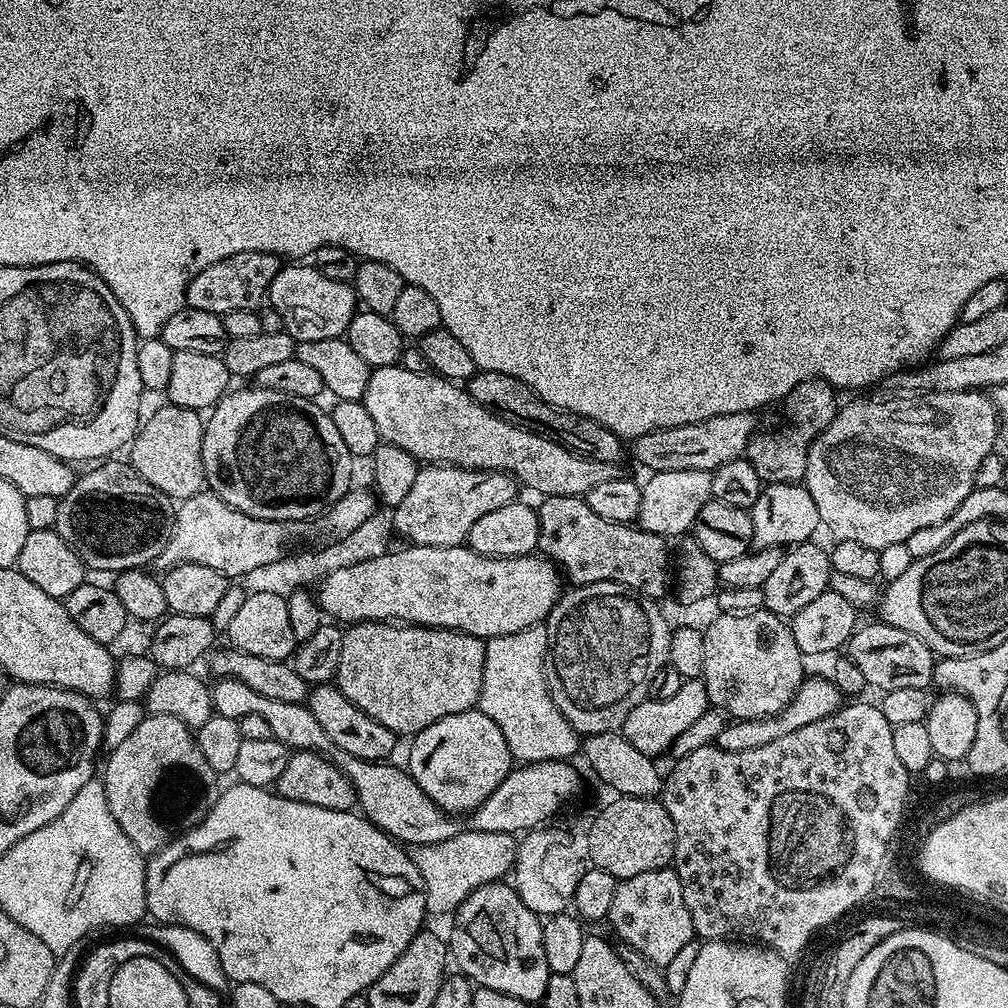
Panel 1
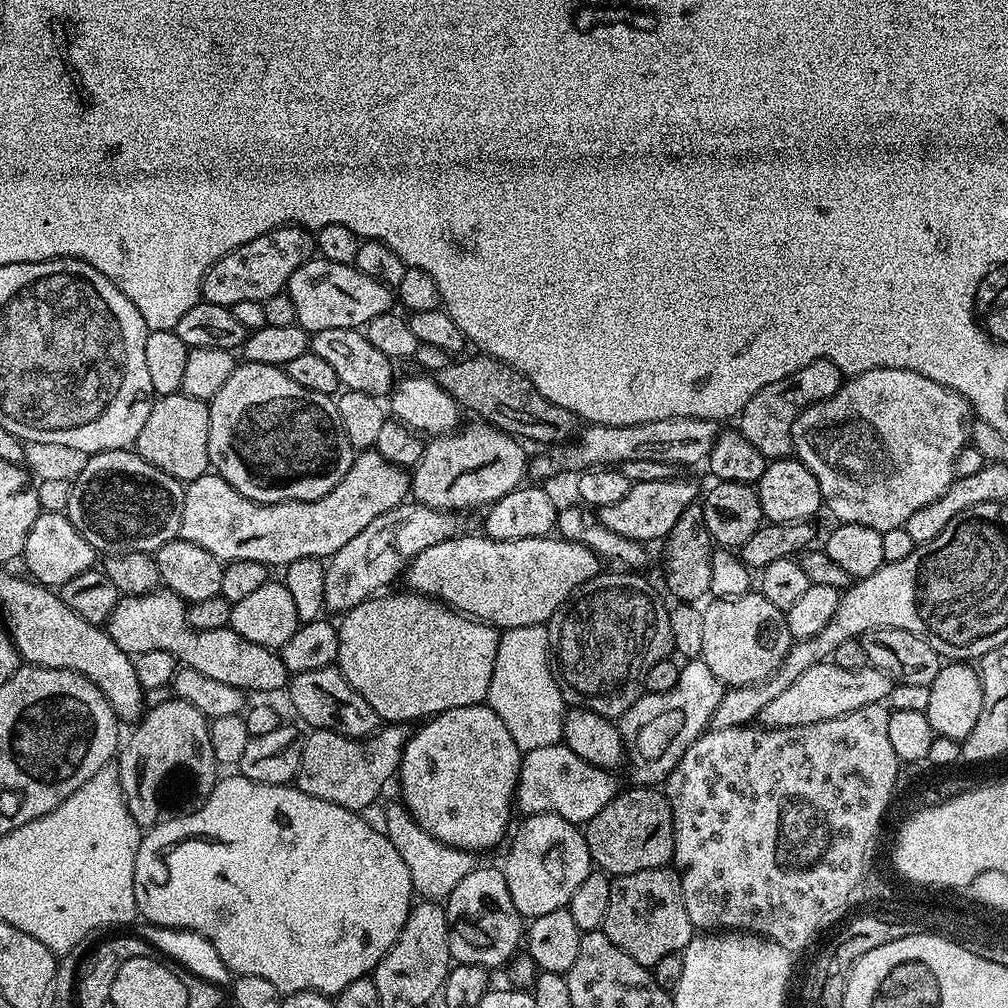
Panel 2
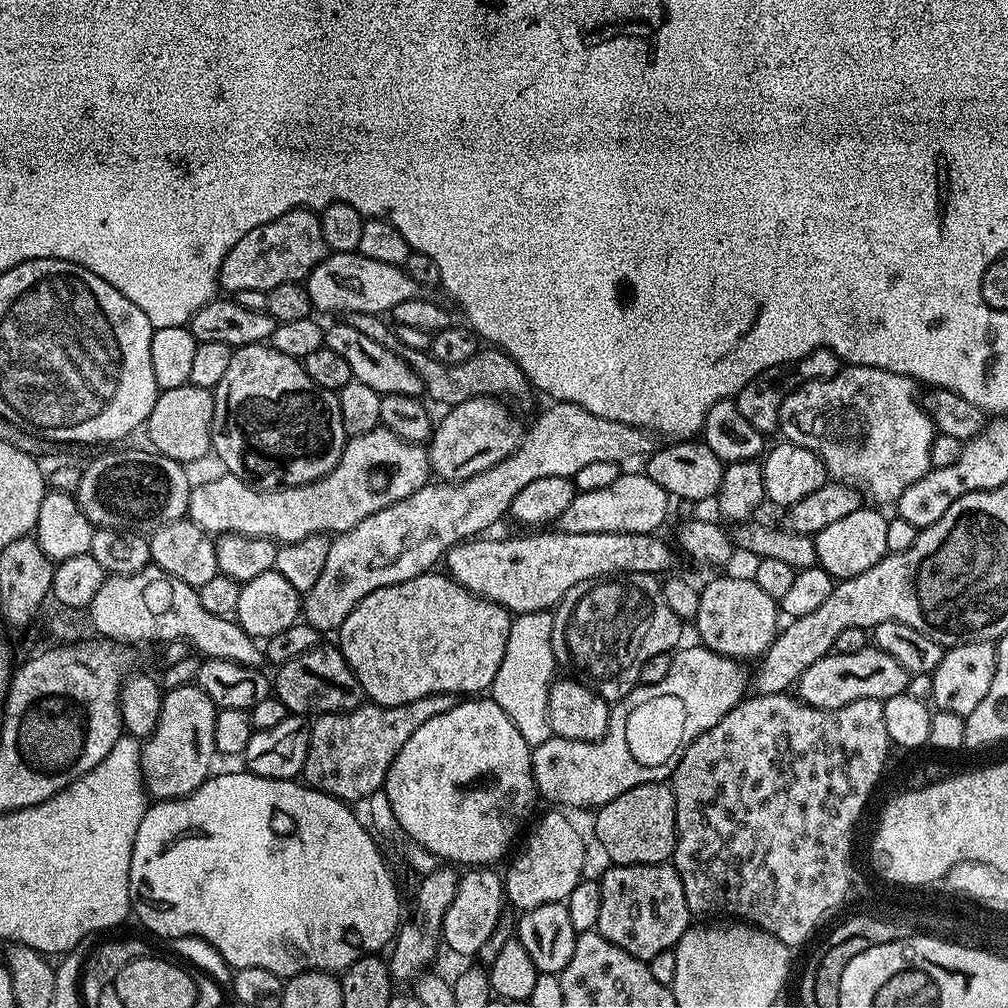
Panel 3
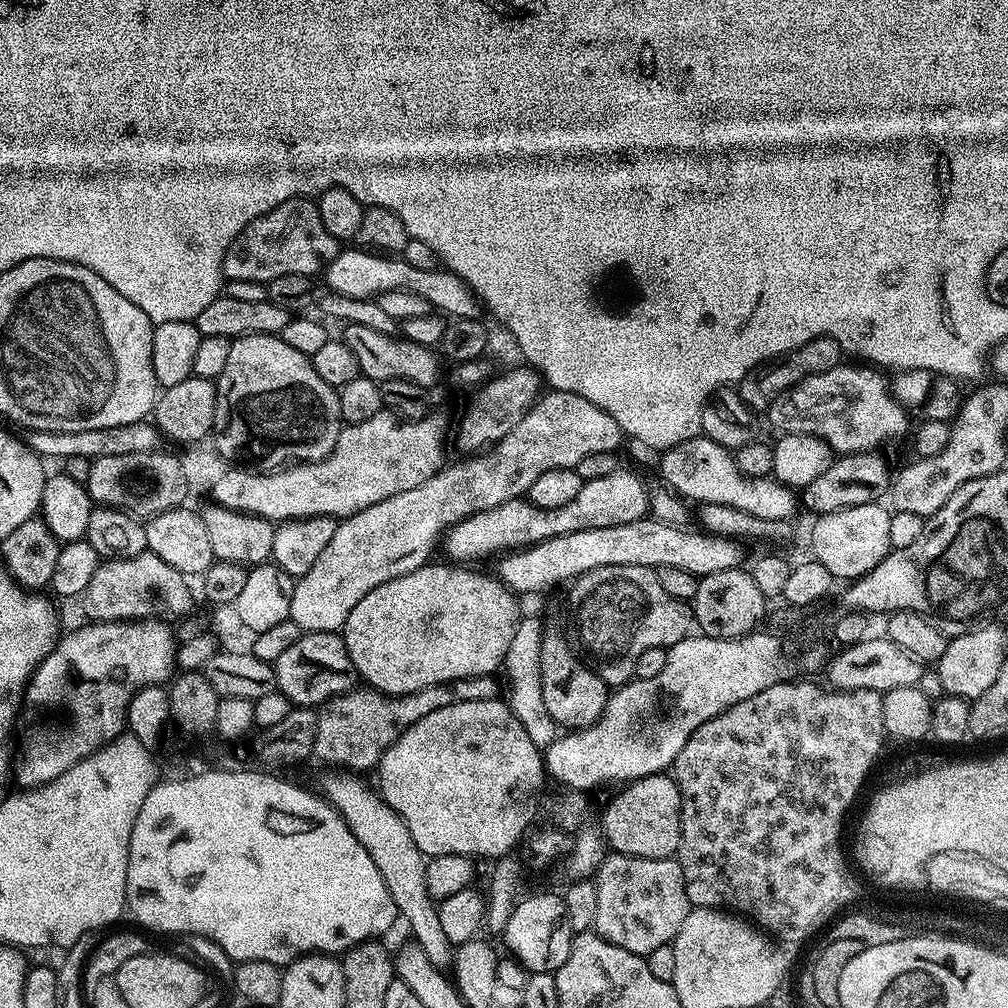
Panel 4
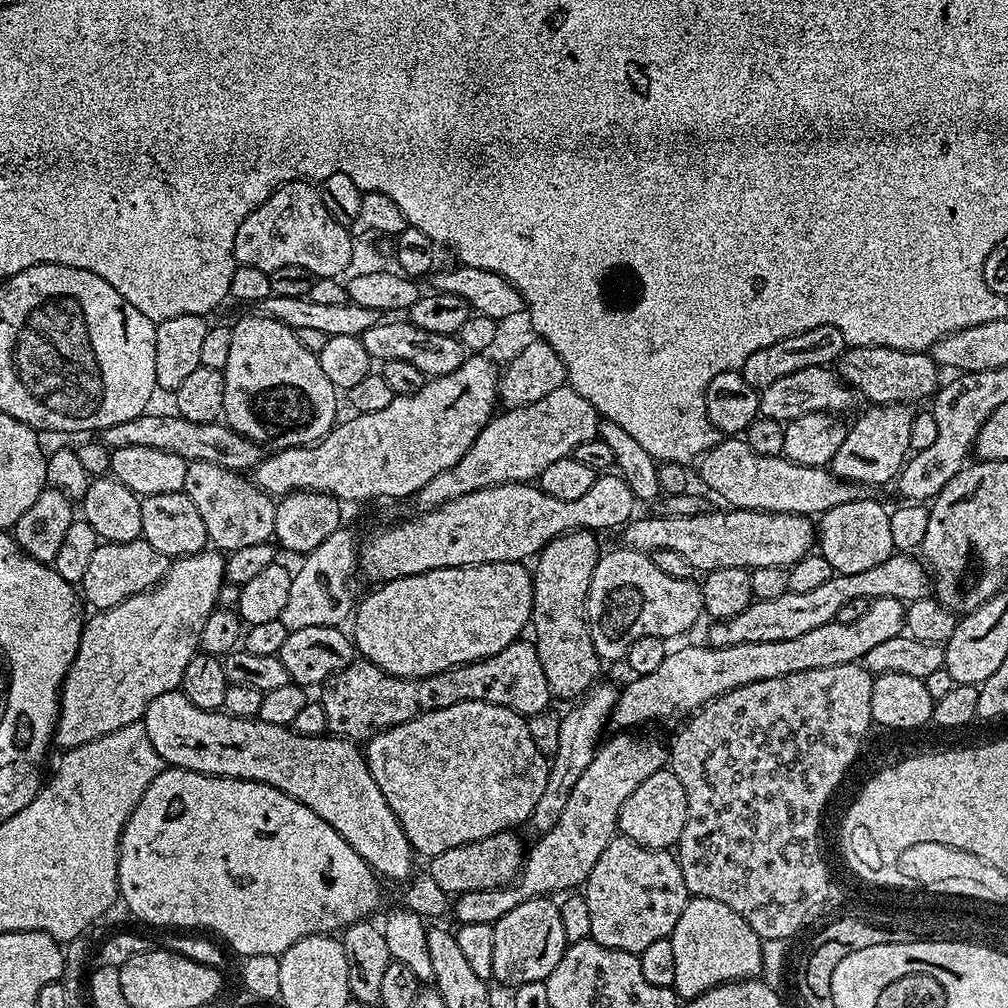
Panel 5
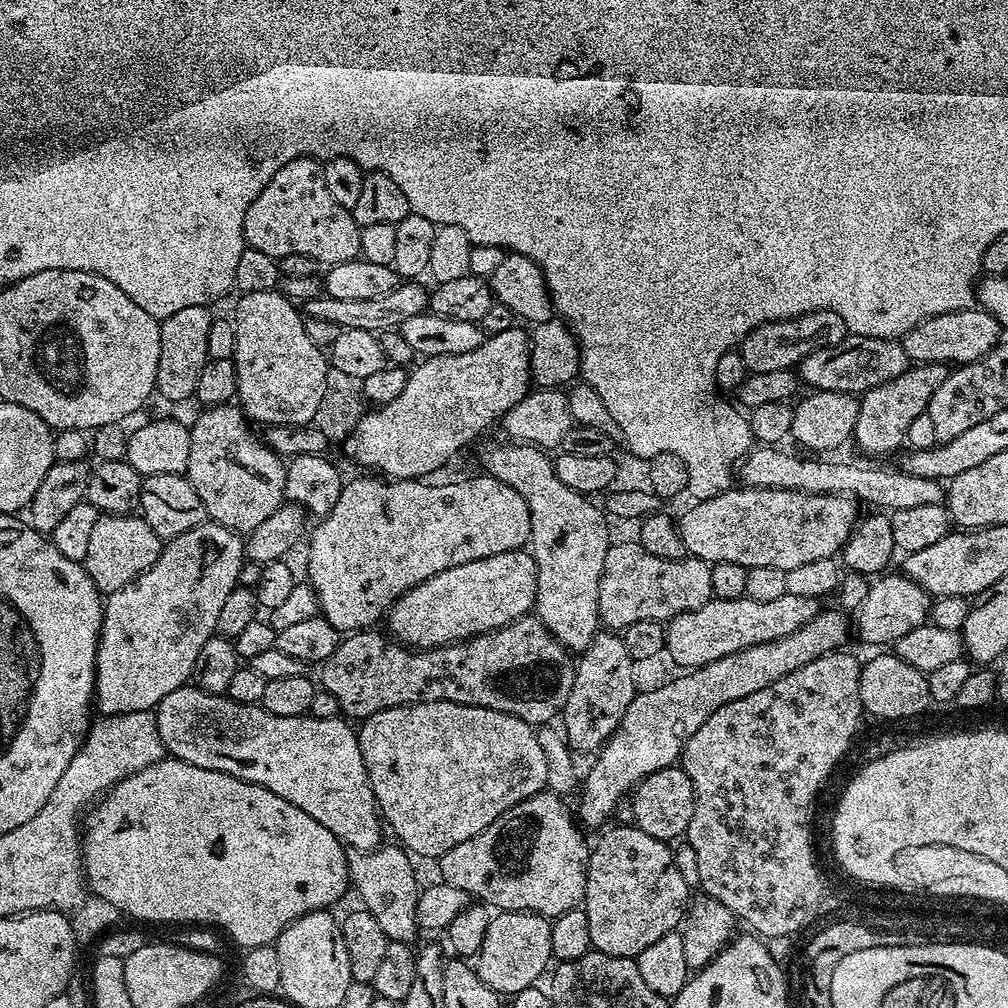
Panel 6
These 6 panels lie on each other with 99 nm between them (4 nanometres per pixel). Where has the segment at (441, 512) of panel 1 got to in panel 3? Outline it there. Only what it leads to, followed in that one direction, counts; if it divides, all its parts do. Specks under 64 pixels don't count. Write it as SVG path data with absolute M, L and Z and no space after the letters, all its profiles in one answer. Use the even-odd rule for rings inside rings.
M494 396L470 398L470 402L451 405L445 411L448 413L441 420L438 420L431 435L430 443L427 445L428 466L431 475L440 482L455 482L470 478L484 470L490 470L492 466L502 462L520 445L526 431L525 425L520 425L512 417L511 410L513 411L505 401Z

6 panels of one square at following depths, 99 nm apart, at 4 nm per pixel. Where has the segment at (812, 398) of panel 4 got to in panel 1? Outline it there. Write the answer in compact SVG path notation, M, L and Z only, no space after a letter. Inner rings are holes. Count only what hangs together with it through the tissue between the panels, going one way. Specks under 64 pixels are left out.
M969 390L967 392L926 392L923 394L900 394L897 400L852 400L849 404L841 403L837 414L830 422L830 426L826 426L817 434L808 445L808 465L804 471L804 479L802 481L804 487L810 490L810 498L814 498L814 506L818 506L818 514L820 515L820 523L826 529L829 528L833 532L836 540L849 540L850 542L858 542L861 546L870 546L874 549L882 549L886 546L894 546L895 544L905 544L910 538L910 534L917 533L918 530L926 530L930 526L934 526L938 522L942 522L946 518L950 518L950 514L954 514L954 510L958 510L958 506L962 506L962 502L968 497L973 488L976 487L976 475L978 474L978 466L982 466L982 458L986 458L986 454L990 454L996 447L998 441L998 417L996 408L992 405L991 399L983 391Z

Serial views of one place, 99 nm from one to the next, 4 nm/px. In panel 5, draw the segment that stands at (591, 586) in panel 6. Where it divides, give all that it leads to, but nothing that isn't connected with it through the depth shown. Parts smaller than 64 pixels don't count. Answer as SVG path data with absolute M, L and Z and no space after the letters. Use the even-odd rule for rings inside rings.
M573 530L556 536L535 557L536 568L532 572L531 631L536 631L534 643L542 662L542 674L546 674L548 689L558 701L575 701L584 695L601 678L600 655L590 642L588 625L584 619L584 603L590 590L590 578L594 566L600 560L602 547L592 530Z

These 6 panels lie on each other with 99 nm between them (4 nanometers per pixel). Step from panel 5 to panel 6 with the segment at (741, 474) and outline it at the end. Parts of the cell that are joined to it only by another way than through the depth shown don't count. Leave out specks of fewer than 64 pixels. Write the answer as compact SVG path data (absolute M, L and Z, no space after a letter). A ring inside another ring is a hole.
M756 446L744 457L738 468L740 476L749 488L785 488L810 494L838 494L851 496L863 504L873 504L873 509L887 510L889 513L898 510L911 510L913 506L934 506L944 504L946 488L939 480L918 478L903 470L895 472L892 468L879 468L879 463L855 464L852 460L840 460L831 464L828 458L808 458L799 460L792 452L783 452L780 446Z

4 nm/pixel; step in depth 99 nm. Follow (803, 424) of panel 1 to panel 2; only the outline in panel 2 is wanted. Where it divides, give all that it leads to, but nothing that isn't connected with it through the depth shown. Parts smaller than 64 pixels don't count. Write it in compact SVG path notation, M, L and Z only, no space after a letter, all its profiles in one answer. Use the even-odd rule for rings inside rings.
M815 360L810 366L802 366L802 370L794 370L786 378L758 390L750 402L741 410L738 417L738 431L744 435L746 442L752 443L754 450L762 454L765 461L783 460L793 455L792 427L798 414L804 408L817 404L820 400L838 394L844 385L844 373L829 360Z

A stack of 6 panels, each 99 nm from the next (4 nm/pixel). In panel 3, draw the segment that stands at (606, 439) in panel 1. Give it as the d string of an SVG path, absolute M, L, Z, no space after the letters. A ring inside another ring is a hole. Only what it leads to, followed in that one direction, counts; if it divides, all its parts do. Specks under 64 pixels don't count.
M495 346L481 347L480 351L474 354L474 358L470 358L470 362L458 362L458 366L438 362L431 354L422 350L401 347L399 354L402 362L406 362L406 366L410 366L410 370L418 374L418 378L422 378L427 399L437 400L438 403L444 404L443 406L470 402L470 398L483 396L494 396L516 405L524 404L534 396L534 389L524 376L523 370L512 361L508 353L501 352Z

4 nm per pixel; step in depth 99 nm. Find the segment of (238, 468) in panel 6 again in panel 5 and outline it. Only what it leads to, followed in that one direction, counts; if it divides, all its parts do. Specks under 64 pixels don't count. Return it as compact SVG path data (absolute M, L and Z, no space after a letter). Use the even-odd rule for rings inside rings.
M201 460L191 461L186 470L183 491L190 502L198 506L198 514L202 514L209 541L225 554L242 550L242 546L265 544L274 536L277 501L244 476L247 475Z

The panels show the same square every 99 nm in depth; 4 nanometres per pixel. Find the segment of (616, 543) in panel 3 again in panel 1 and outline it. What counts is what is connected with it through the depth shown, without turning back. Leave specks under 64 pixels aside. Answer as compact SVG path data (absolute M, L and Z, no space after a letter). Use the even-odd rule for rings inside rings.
M414 544L403 547L398 549L397 552L389 550L382 557L370 558L369 561L358 562L357 565L345 566L342 570L337 570L334 574L330 574L325 580L322 580L318 584L318 589L320 589L320 592L318 591L320 611L324 613L325 617L331 618L344 626L360 624L363 620L383 620L385 622L399 622L402 624L421 624L423 628L449 628L455 632L465 632L471 636L491 638L502 634L518 634L518 630L526 630L535 624L544 624L548 615L552 613L552 608L556 605L556 601L562 595L562 587L560 588L560 584L562 585L561 573L551 560L540 554L531 556L483 556L464 544L455 544L454 546L422 546L421 544Z

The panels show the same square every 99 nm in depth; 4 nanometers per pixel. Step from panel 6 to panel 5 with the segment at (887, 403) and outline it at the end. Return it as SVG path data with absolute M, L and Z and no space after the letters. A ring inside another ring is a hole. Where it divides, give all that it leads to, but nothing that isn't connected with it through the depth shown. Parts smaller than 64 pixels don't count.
M872 404L857 418L856 422L844 433L842 446L838 446L838 454L834 454L830 471L839 480L848 480L852 484L869 486L868 484L888 484L899 477L900 471L912 452L910 446L910 422L914 412L906 404Z

